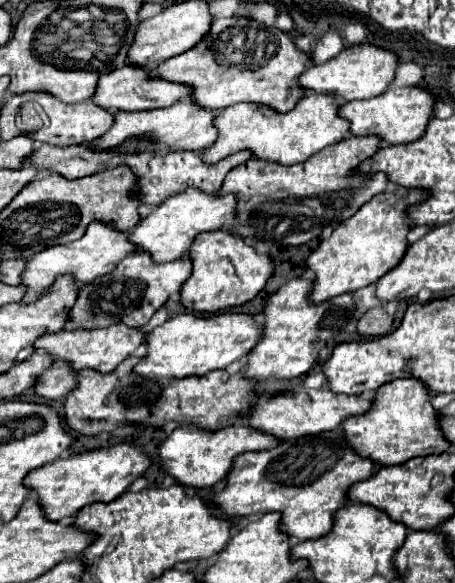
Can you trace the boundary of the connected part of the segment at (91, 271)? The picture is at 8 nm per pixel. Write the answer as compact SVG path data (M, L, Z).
M92 222L80 240L76 240L72 244L60 244L60 246L44 248L42 252L34 254L28 260L28 268L24 268L24 276L22 276L22 284L26 286L26 294L24 294L22 302L36 300L48 286L52 286L56 276L60 276L60 274L72 276L76 280L76 284L88 284L90 280L96 280L98 276L108 274L124 256L128 256L132 252L136 252L136 248L124 236L124 232L116 232L110 226Z

